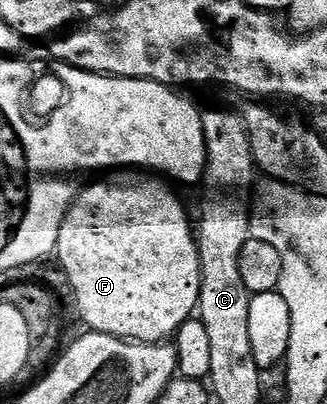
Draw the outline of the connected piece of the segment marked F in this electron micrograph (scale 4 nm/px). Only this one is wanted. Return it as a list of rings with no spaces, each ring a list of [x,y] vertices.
[[[126,170],[123,176],[114,176],[111,180],[102,180],[99,184],[94,184],[91,188],[86,188],[77,193],[76,199],[73,204],[70,206],[70,211],[67,212],[66,217],[64,218],[64,222],[62,223],[62,229],[60,230],[60,234],[58,235],[58,247],[56,249],[56,257],[58,256],[58,260],[62,263],[62,268],[66,271],[66,276],[70,279],[70,288],[74,291],[74,300],[78,303],[78,312],[82,315],[82,320],[87,325],[85,326],[91,332],[103,332],[104,334],[108,334],[109,336],[115,336],[116,338],[120,338],[121,340],[132,340],[135,344],[160,344],[166,341],[169,341],[171,337],[173,337],[180,330],[180,326],[188,319],[191,319],[195,315],[198,299],[200,298],[200,286],[202,285],[202,263],[200,262],[200,254],[198,253],[198,241],[196,239],[195,229],[192,227],[192,220],[190,224],[190,216],[186,213],[186,208],[182,205],[182,200],[177,196],[176,193],[173,192],[172,189],[169,188],[171,185],[167,183],[165,179],[155,178],[153,175],[150,176],[137,176],[137,171],[134,170]]]

